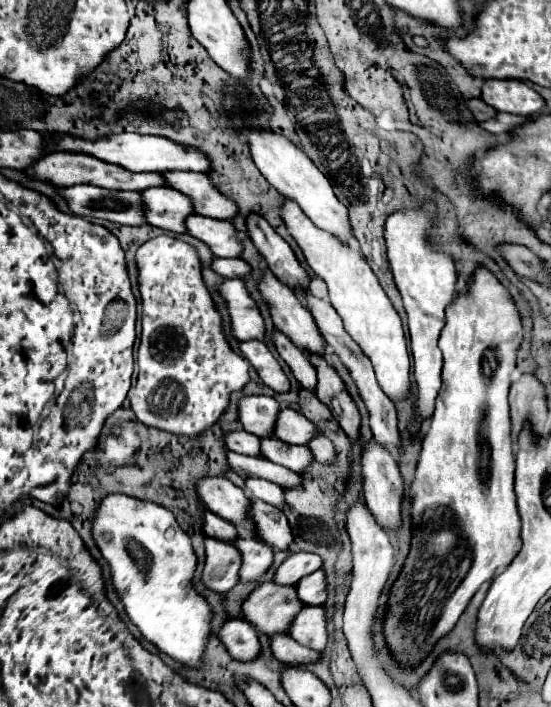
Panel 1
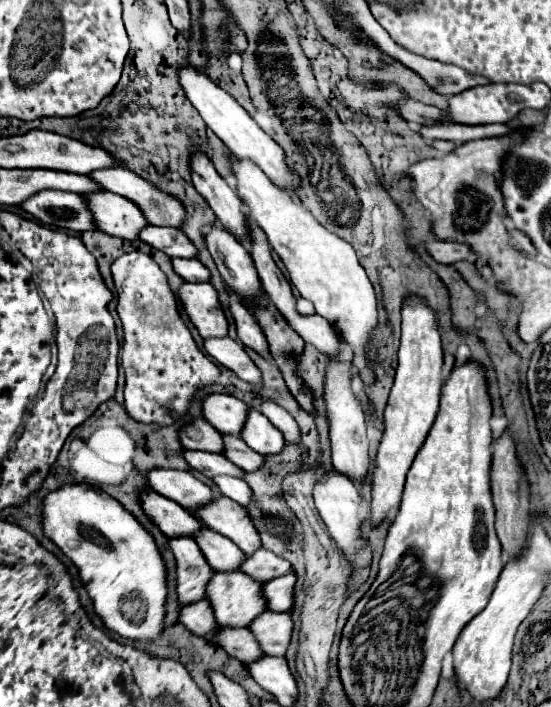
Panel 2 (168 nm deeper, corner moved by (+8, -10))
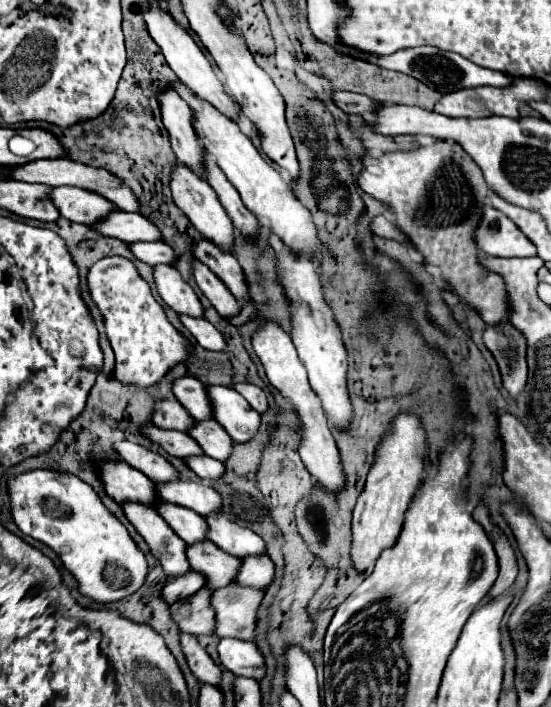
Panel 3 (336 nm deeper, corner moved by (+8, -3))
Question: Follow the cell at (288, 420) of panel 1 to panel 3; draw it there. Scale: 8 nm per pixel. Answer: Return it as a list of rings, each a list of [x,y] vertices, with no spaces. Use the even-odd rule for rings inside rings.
[[[209,387],[209,397],[215,409],[215,421],[223,425],[223,429],[237,443],[245,443],[259,433],[261,415],[247,405],[247,399],[241,393],[235,393],[233,387]]]

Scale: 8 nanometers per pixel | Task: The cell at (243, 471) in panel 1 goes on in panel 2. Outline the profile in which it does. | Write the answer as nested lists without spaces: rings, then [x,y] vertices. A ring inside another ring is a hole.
[[[185,450],[183,456],[187,456],[187,464],[191,468],[203,472],[209,478],[219,476],[219,474],[241,478],[245,474],[241,468],[237,468],[235,464],[231,464],[229,460],[225,460],[223,454],[211,454],[211,452],[199,452],[199,450]]]

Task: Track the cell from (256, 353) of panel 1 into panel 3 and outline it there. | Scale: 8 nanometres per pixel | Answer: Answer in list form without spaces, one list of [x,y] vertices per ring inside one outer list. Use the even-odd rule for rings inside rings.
[[[181,317],[181,321],[191,331],[191,335],[197,339],[201,347],[209,351],[225,351],[227,341],[213,323],[209,323],[207,319],[193,319],[193,317]]]

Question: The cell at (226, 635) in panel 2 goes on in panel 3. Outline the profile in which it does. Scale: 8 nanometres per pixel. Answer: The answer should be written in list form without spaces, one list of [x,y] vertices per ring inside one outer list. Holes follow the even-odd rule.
[[[203,587],[189,601],[177,601],[171,605],[171,615],[177,621],[179,629],[189,635],[215,635],[215,609],[209,603],[211,593]]]

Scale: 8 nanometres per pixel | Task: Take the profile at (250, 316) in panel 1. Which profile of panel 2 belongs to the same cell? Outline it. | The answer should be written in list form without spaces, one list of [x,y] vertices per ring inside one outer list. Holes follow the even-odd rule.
[[[183,282],[177,290],[177,298],[201,338],[227,336],[227,318],[219,306],[217,292],[209,282]]]

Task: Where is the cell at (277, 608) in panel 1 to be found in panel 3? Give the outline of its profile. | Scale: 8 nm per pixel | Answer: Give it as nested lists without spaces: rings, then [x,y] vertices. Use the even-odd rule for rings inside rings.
[[[211,541],[189,545],[187,557],[191,561],[191,569],[205,575],[207,587],[211,591],[217,591],[221,587],[235,583],[235,575],[239,573],[239,567],[241,567],[241,561],[237,557],[223,553]]]

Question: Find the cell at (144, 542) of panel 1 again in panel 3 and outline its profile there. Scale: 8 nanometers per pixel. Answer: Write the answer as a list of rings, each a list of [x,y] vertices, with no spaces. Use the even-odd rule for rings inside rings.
[[[49,469],[23,473],[9,481],[9,499],[11,499],[13,519],[17,527],[25,535],[31,535],[33,539],[39,539],[45,545],[49,545],[61,557],[65,569],[71,571],[71,575],[77,579],[79,591],[83,595],[99,603],[113,603],[117,599],[125,599],[133,595],[145,583],[149,567],[147,567],[147,559],[143,551],[131,539],[127,527],[103,505],[95,489],[87,485],[85,481],[79,481],[79,477],[71,473],[49,471]]]

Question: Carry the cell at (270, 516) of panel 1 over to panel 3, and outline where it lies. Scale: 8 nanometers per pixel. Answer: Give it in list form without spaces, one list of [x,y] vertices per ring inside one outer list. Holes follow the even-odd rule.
[[[177,481],[177,483],[159,485],[159,491],[163,491],[163,501],[187,507],[203,517],[221,513],[221,509],[223,509],[221,495],[211,485]]]

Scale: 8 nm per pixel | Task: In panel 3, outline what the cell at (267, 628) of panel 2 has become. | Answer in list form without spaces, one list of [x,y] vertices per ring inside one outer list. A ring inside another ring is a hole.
[[[231,583],[211,595],[211,605],[217,613],[217,637],[255,641],[261,591]]]

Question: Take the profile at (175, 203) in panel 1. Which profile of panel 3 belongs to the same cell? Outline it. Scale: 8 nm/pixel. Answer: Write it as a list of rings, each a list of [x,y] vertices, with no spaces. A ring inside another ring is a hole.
[[[63,185],[53,189],[51,197],[55,197],[55,205],[59,205],[61,217],[67,217],[69,221],[75,221],[75,223],[97,225],[111,213],[119,211],[113,201],[89,189]]]

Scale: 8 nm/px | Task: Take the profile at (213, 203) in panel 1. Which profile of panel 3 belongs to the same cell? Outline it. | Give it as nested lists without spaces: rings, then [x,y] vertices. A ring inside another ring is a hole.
[[[43,159],[43,161],[33,161],[33,163],[27,163],[27,165],[17,165],[17,167],[11,167],[11,169],[15,169],[13,179],[17,179],[17,181],[45,183],[45,185],[51,185],[51,187],[59,187],[59,185],[83,187],[83,189],[91,189],[95,193],[103,193],[103,197],[109,197],[109,201],[115,201],[115,205],[119,205],[121,211],[135,211],[135,213],[141,211],[141,201],[137,199],[133,189],[123,179],[119,179],[117,175],[109,173],[103,167],[91,167],[91,165],[85,165],[85,163],[79,163],[79,161],[71,161],[71,159],[51,159],[51,161]]]

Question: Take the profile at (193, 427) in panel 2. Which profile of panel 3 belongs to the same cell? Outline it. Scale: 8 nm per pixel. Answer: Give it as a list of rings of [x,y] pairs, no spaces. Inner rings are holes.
[[[159,401],[155,405],[155,427],[159,429],[175,429],[175,431],[189,431],[195,427],[195,419],[179,401]]]

